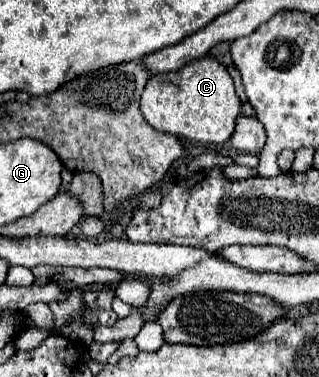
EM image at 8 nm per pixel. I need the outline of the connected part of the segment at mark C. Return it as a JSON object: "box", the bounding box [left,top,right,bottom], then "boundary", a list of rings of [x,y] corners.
{"box":[141,56,241,144],"boundary":[[[205,56],[187,64],[183,70],[151,76],[141,94],[141,112],[159,132],[203,144],[223,144],[231,138],[235,120],[241,116],[241,100],[235,94],[233,80],[225,66],[211,56]]]}

